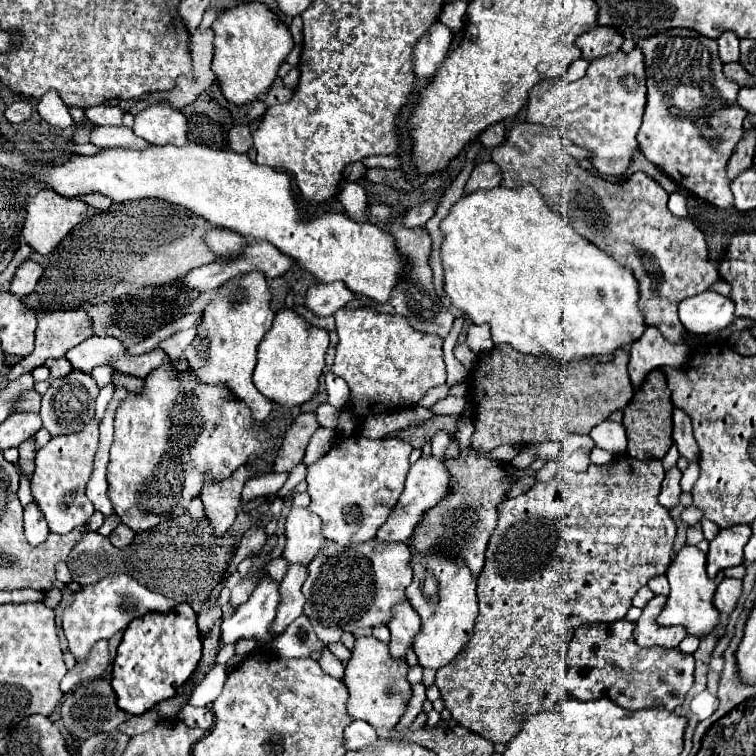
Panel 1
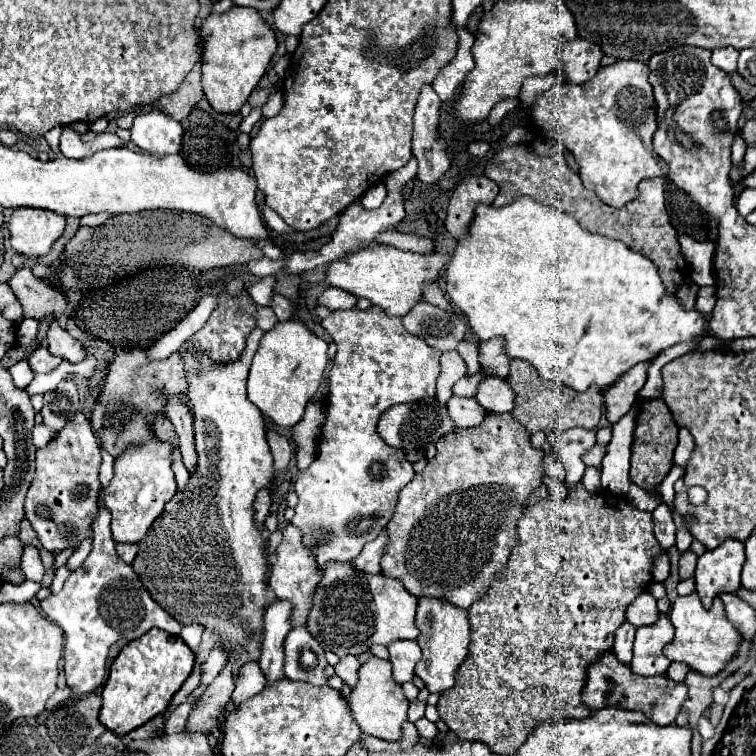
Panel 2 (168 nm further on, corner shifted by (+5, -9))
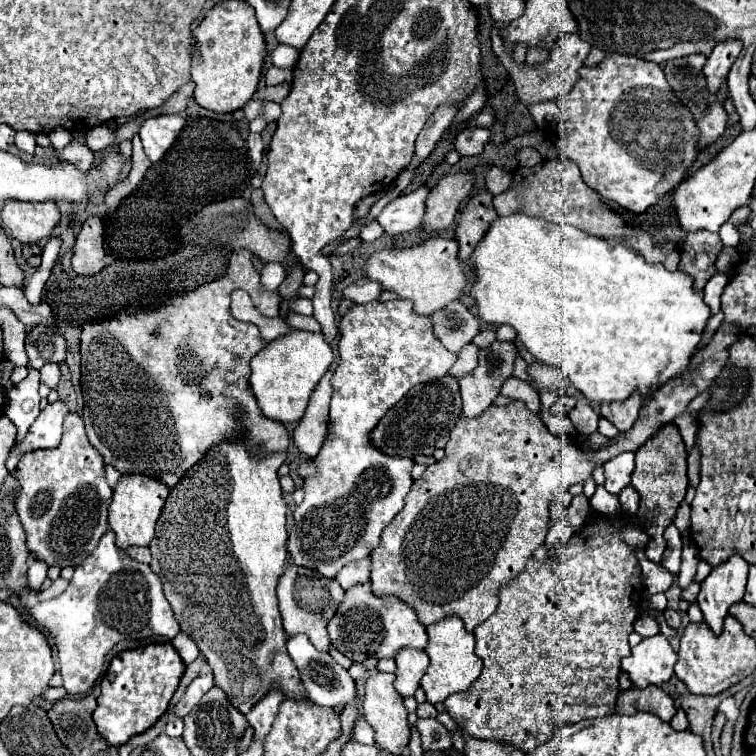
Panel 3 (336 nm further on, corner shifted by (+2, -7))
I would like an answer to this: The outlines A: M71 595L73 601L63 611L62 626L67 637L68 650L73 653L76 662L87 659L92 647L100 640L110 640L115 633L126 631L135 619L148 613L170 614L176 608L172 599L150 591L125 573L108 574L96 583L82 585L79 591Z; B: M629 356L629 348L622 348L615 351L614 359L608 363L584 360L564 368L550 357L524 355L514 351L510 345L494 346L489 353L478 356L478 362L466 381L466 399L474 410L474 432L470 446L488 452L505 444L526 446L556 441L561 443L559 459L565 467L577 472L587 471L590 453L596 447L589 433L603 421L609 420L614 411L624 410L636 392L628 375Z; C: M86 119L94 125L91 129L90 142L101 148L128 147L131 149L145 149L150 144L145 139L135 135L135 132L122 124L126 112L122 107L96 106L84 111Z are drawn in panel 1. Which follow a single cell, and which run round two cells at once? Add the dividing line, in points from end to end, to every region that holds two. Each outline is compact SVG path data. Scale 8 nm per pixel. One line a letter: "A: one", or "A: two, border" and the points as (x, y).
A: one
B: two, border (588, 434), (570, 432), (561, 442)
C: two, border (122, 124), (108, 125), (94, 126)

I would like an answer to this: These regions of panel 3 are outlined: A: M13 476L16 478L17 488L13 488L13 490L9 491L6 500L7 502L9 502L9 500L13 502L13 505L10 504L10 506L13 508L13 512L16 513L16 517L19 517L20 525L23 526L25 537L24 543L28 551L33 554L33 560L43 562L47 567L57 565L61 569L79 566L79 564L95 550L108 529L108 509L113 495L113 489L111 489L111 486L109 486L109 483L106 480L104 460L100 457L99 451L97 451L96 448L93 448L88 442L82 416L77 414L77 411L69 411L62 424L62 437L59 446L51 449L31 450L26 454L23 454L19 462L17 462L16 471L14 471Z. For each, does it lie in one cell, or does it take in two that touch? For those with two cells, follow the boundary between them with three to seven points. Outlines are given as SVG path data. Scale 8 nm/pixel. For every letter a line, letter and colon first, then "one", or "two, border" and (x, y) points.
A: one

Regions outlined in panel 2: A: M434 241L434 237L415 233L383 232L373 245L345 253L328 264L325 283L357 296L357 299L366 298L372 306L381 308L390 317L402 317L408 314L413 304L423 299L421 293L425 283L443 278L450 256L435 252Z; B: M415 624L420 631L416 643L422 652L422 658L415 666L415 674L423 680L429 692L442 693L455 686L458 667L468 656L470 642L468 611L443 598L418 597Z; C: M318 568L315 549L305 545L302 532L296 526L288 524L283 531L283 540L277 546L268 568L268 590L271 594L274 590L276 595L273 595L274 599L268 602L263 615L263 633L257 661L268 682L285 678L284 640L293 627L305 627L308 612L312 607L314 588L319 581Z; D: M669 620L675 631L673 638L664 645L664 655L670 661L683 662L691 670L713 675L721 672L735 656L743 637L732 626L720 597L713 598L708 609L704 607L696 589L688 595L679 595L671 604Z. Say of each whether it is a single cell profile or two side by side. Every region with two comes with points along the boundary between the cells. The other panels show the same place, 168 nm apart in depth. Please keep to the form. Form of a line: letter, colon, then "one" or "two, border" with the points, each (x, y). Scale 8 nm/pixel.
A: two, border (375, 243), (383, 242), (402, 250), (424, 254), (433, 250)
B: one
C: two, border (274, 599), (286, 599), (293, 606), (291, 613), (293, 626)
D: one

